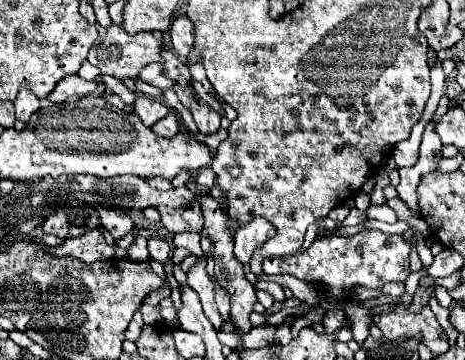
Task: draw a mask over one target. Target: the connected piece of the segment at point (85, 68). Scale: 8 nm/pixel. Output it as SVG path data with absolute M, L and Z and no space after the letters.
M83 61L83 65L81 65L81 69L79 69L77 75L83 77L83 79L87 79L87 81L93 81L93 79L97 79L101 75L101 71L91 65L89 61Z

